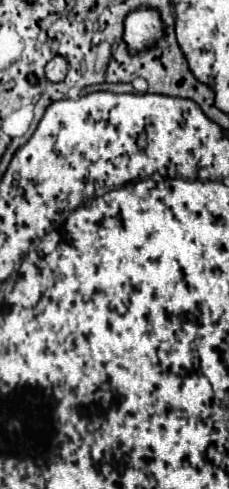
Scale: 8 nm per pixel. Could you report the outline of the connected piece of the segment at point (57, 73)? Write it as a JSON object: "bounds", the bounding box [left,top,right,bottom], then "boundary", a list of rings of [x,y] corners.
{"bounds":[46,56,68,82],"boundary":[[[56,56],[46,64],[46,78],[50,82],[62,82],[66,78],[66,70],[68,70],[66,60],[62,56]]]}

